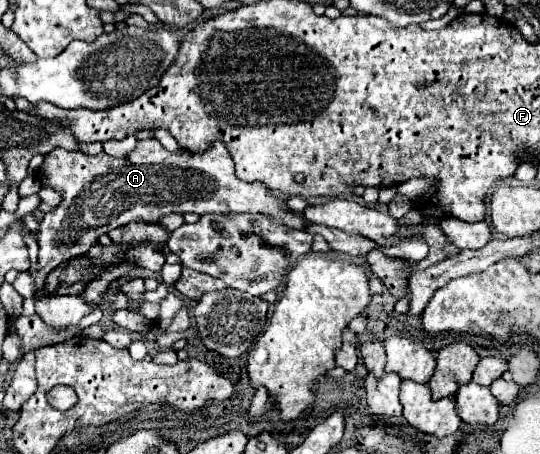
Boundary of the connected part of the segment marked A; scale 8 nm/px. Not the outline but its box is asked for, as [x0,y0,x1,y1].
[30,138,310,294]

